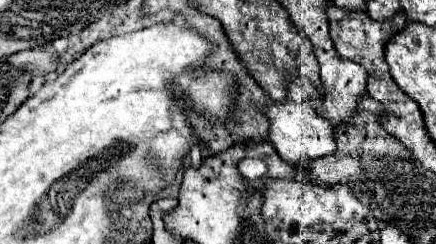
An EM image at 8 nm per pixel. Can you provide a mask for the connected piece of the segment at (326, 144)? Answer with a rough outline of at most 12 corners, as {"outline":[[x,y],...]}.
{"outline":[[306,79],[266,109],[270,143],[300,165],[334,153],[334,125]]}

